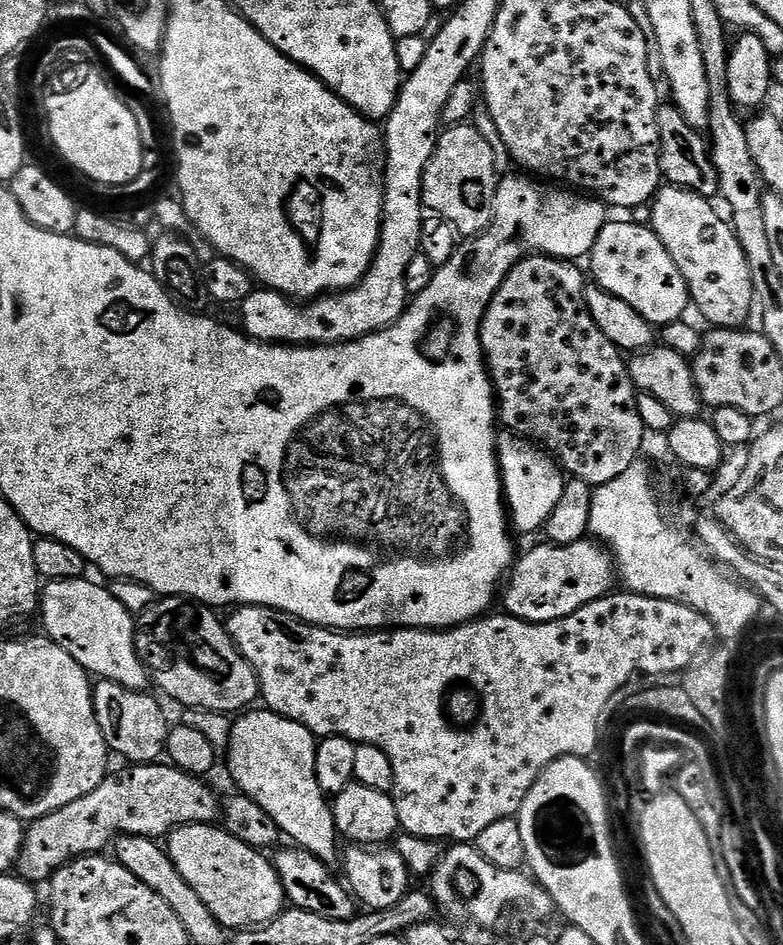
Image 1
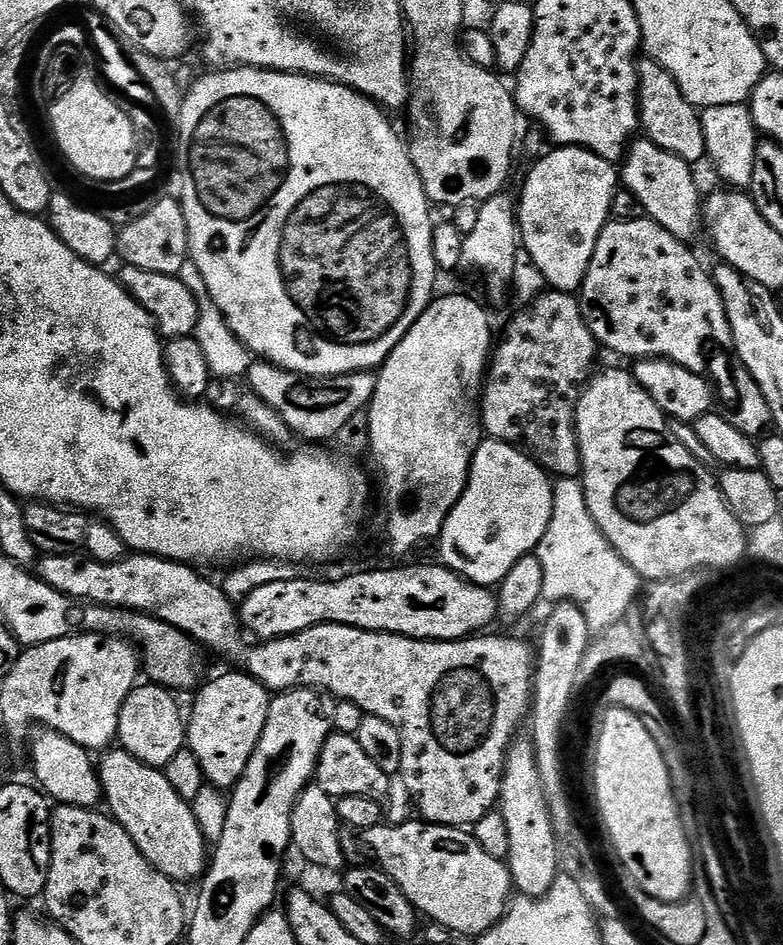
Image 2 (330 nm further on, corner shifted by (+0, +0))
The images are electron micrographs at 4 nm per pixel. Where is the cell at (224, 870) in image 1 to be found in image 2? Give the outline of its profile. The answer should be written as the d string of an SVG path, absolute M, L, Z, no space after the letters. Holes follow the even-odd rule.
M108 750L102 759L98 764L100 784L112 819L119 822L126 834L130 834L134 846L168 880L199 881L210 863L210 844L194 818L191 803L166 782L161 769L138 762L138 758L126 751Z

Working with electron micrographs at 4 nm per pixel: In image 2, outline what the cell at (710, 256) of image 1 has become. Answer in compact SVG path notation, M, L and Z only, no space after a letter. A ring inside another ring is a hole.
M636 138L631 141L622 161L622 184L644 207L643 215L661 224L674 238L692 242L702 232L702 192L692 177L693 165L659 148L654 141Z

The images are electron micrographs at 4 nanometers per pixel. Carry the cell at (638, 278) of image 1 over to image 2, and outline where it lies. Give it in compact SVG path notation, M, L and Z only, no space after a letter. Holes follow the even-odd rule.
M639 219L604 225L578 296L580 308L601 349L609 348L620 356L631 358L669 360L691 372L703 373L704 347L708 340L717 340L724 346L732 343L730 322L726 318L720 291L709 269L700 265L699 258L688 249L691 247L685 241L674 238L674 234L653 220Z

